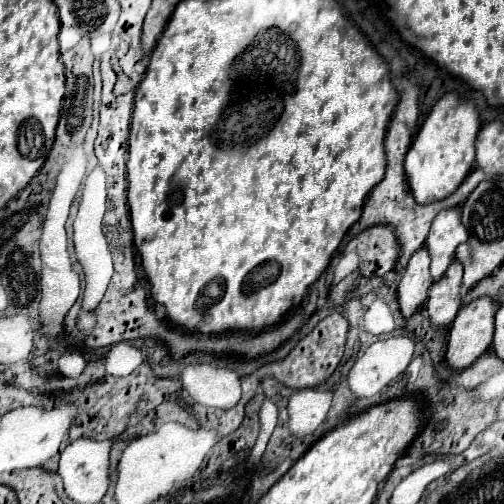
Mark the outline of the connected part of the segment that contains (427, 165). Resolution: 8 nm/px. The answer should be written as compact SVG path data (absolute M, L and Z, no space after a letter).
M448 92L434 104L404 162L408 188L418 204L430 204L450 196L474 170L474 142L478 130L480 118L474 102L460 100L454 92Z

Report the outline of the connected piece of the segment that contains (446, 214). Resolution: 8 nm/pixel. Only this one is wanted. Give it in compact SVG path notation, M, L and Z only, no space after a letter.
M450 208L442 210L430 228L430 234L426 238L426 248L432 258L432 280L440 280L448 266L454 260L456 248L468 240L468 230L460 222L460 210Z

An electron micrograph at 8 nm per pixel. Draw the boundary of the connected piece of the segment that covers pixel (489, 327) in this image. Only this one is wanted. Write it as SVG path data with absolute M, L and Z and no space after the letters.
M482 296L464 306L450 326L446 364L452 370L468 368L476 358L490 350L494 336L496 302Z

